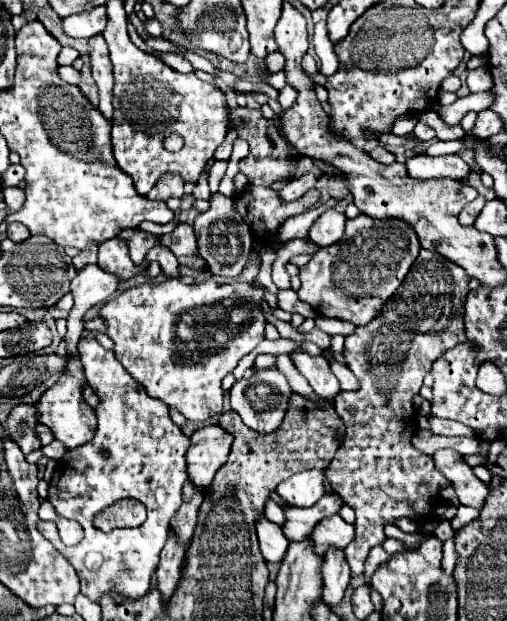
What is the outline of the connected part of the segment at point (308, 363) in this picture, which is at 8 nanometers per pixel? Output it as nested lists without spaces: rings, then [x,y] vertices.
[[[291,353],[291,357],[293,357],[297,369],[305,375],[305,379],[309,381],[309,385],[313,387],[313,391],[319,397],[333,401],[341,393],[337,377],[333,375],[329,363],[321,355],[311,357],[307,353]]]

